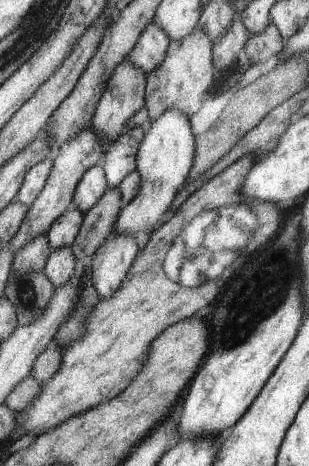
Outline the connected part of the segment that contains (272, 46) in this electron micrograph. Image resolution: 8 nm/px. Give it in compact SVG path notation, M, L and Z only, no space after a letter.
M271 24L261 34L252 34L251 40L247 42L245 54L251 65L258 65L265 62L269 57L279 56L285 48L285 40L279 28Z

